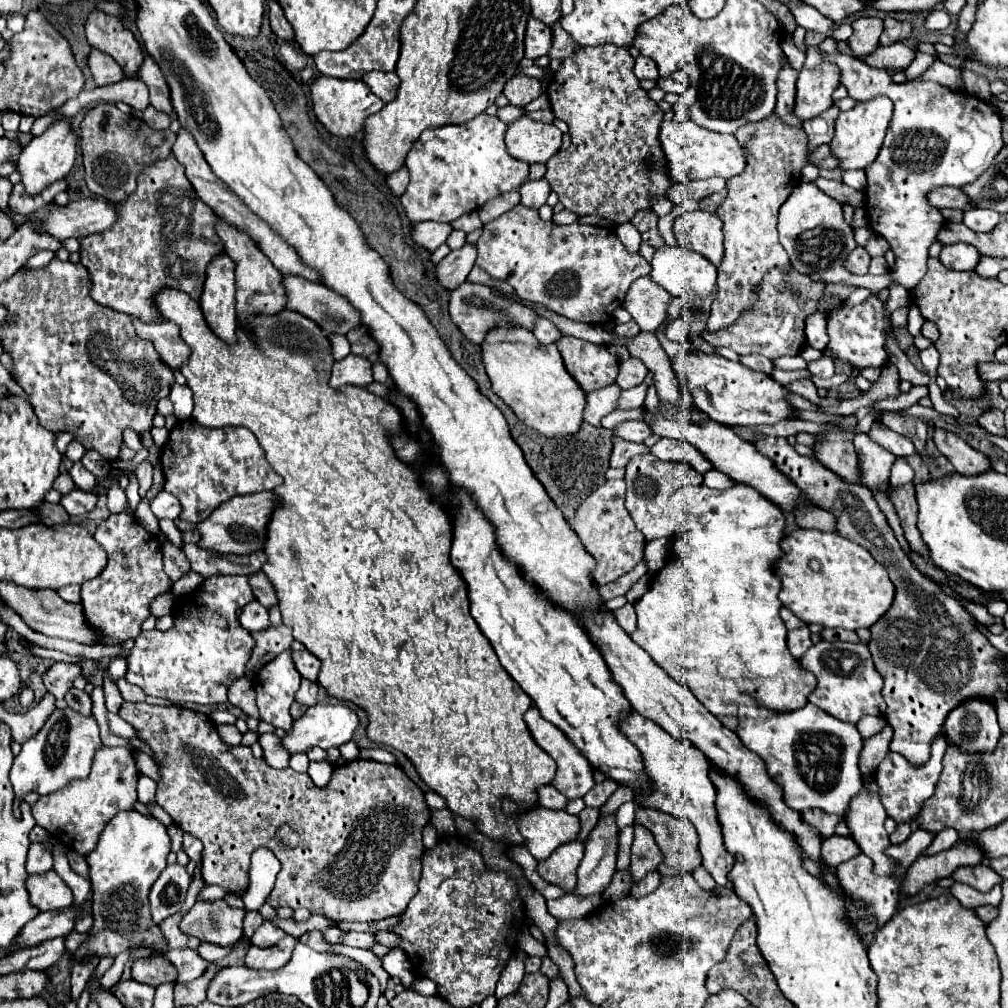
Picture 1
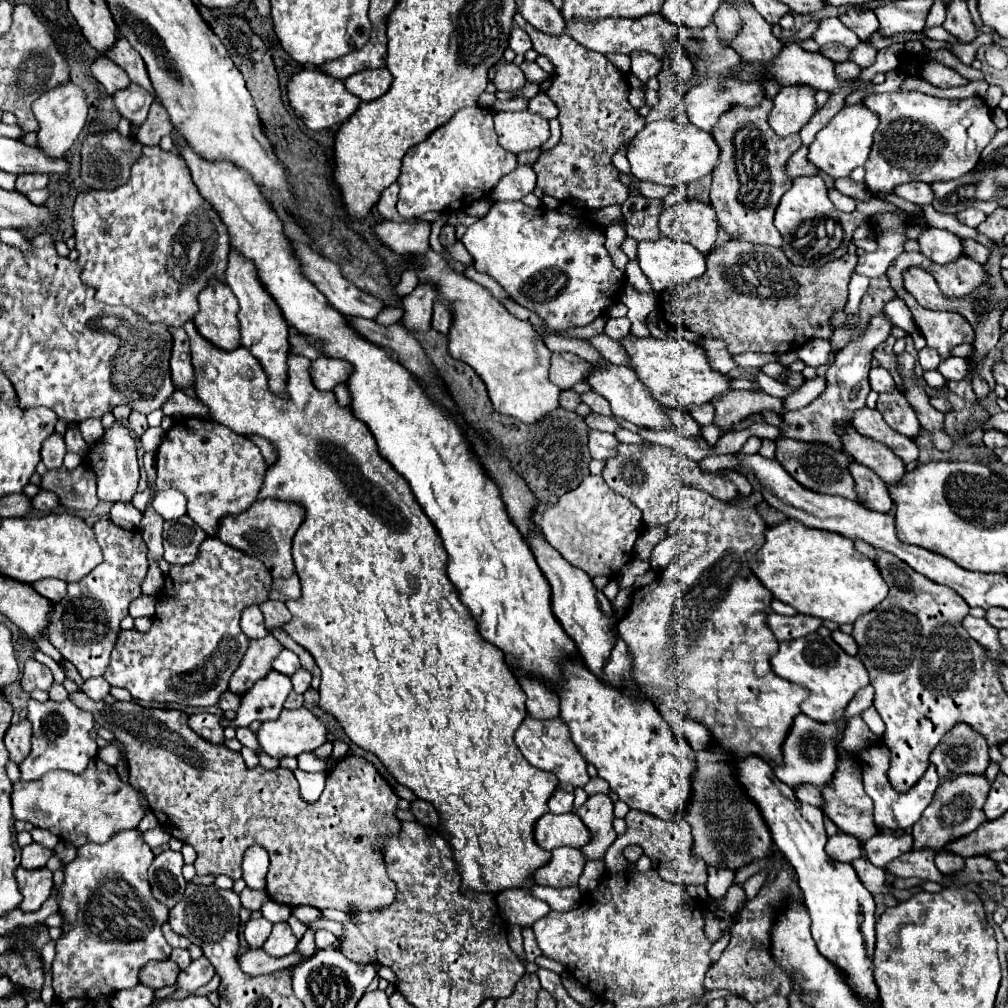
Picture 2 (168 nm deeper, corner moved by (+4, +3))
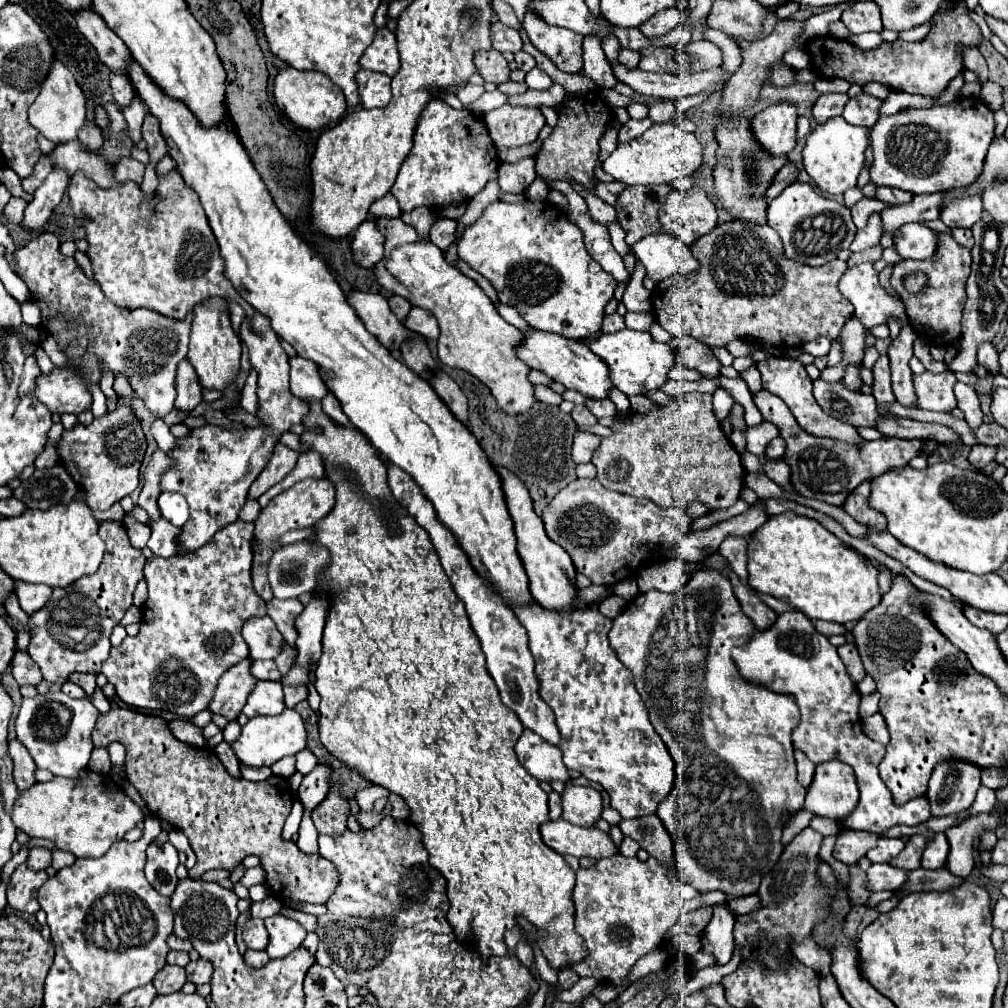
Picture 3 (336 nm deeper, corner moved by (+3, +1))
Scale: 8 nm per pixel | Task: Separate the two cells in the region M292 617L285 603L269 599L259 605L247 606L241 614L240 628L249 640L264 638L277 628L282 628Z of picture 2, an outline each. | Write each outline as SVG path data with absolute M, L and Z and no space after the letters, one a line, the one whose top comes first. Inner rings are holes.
M269 599L259 604L259 607L265 618L265 627L269 633L277 628L283 629L283 626L292 621L290 612L282 601Z
M259 605L247 606L241 614L239 624L249 640L264 638L269 633L265 627L265 618Z

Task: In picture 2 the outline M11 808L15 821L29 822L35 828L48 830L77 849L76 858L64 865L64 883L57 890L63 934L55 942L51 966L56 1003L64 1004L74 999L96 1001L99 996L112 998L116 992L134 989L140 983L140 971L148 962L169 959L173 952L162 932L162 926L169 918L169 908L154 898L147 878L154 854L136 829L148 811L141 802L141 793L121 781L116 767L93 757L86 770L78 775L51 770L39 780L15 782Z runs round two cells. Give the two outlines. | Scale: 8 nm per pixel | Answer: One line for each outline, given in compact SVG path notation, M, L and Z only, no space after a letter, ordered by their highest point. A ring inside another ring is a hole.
M93 757L86 770L78 775L65 770L51 770L39 780L15 782L11 792L11 808L15 821L29 822L35 828L48 830L59 839L73 844L76 849L88 843L105 844L117 832L136 829L148 811L141 802L141 793L121 781L116 767L106 765L97 757Z
M137 829L124 830L123 832L117 832L108 840L105 844L88 843L77 849L76 858L73 858L69 864L64 865L64 883L58 886L58 913L62 915L63 921L61 924L62 936L55 942L55 957L52 962L52 988L54 988L54 998L56 1003L64 1004L68 1000L92 1000L96 1001L99 996L113 997L116 992L121 992L126 989L134 989L135 986L140 983L140 971L144 969L144 966L148 962L162 961L169 959L170 954L173 952L173 948L170 944L166 943L162 932L162 926L167 923L169 918L169 908L165 907L165 904L159 903L159 900L152 895L149 880L147 878L147 871L154 858L153 851L144 840L142 833Z

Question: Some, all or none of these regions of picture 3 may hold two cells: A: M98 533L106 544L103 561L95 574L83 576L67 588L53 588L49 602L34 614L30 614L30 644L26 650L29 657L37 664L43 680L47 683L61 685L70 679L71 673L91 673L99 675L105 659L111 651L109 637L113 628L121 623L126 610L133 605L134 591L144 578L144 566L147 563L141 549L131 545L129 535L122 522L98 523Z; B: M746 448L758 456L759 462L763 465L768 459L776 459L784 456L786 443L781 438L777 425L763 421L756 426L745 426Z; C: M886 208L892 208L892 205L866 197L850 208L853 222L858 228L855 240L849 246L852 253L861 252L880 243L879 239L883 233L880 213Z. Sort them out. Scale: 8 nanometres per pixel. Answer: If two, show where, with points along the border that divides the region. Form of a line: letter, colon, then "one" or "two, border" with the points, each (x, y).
A: one
B: two, border (779, 435), (765, 447), (765, 455), (768, 458)
C: two, border (880, 212), (874, 211), (867, 218), (864, 227), (858, 230)

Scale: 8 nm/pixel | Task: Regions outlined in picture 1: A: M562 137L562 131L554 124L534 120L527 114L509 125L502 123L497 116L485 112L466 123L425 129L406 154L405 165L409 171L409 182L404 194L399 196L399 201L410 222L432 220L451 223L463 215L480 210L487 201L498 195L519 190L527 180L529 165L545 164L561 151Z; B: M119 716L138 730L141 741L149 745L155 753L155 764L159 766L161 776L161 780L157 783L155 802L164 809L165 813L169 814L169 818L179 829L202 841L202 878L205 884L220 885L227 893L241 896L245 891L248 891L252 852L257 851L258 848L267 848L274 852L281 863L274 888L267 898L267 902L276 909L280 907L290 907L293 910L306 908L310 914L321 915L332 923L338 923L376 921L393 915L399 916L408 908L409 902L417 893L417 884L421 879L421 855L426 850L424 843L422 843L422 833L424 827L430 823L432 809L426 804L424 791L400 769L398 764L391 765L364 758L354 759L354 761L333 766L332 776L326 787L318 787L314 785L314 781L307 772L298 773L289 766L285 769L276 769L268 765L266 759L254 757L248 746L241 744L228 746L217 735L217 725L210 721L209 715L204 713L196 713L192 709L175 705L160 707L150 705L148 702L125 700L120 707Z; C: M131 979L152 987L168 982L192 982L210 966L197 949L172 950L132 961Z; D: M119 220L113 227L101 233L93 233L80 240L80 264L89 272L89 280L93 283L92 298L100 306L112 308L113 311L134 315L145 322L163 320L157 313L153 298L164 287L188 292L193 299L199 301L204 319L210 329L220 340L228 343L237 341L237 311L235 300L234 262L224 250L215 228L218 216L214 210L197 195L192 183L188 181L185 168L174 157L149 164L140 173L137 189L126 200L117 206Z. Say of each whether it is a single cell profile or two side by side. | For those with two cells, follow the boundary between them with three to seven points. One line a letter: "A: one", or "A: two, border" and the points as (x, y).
A: two, border (507, 125), (504, 136), (507, 152), (511, 156), (524, 160), (529, 164)
B: one
C: two, border (163, 954), (173, 966), (177, 981)
D: two, border (224, 251), (218, 252), (207, 263), (199, 300)

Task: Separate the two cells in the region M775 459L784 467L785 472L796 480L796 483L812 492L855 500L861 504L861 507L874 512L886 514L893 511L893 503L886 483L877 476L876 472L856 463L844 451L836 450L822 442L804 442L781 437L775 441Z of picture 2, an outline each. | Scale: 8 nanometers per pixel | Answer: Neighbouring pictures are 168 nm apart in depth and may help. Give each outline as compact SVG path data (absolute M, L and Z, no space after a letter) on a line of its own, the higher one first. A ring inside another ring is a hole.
M781 437L775 441L775 459L803 488L857 501L854 480L850 473L850 463L853 459L846 452L836 450L822 442L804 442Z
M853 461L850 463L850 473L854 480L857 501L861 507L884 514L893 511L887 485L880 479L880 476L877 476L876 472Z

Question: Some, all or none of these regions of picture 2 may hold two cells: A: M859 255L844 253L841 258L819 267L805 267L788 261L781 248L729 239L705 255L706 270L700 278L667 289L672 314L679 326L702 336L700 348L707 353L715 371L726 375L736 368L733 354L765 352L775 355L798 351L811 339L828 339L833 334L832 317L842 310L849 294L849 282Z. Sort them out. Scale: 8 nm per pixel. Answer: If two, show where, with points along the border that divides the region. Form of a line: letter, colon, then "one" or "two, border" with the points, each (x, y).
A: two, border (702, 337), (721, 339), (732, 354)

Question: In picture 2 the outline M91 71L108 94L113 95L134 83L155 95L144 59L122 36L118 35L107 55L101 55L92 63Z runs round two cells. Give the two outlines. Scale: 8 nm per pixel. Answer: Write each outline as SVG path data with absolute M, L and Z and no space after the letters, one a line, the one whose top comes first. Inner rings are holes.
M118 35L111 49L107 51L107 55L117 66L125 70L130 77L131 83L138 84L150 94L155 95L154 87L152 87L148 71L146 71L144 59L132 48L128 40Z
M101 55L91 67L92 75L102 86L108 94L113 95L117 90L124 90L129 88L131 83L130 77L122 70L120 66L109 58L108 55Z

